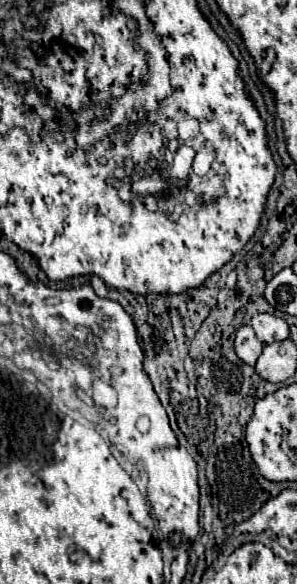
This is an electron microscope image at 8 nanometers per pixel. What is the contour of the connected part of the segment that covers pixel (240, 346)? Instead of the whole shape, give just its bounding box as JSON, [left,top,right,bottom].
[235,325,263,365]

